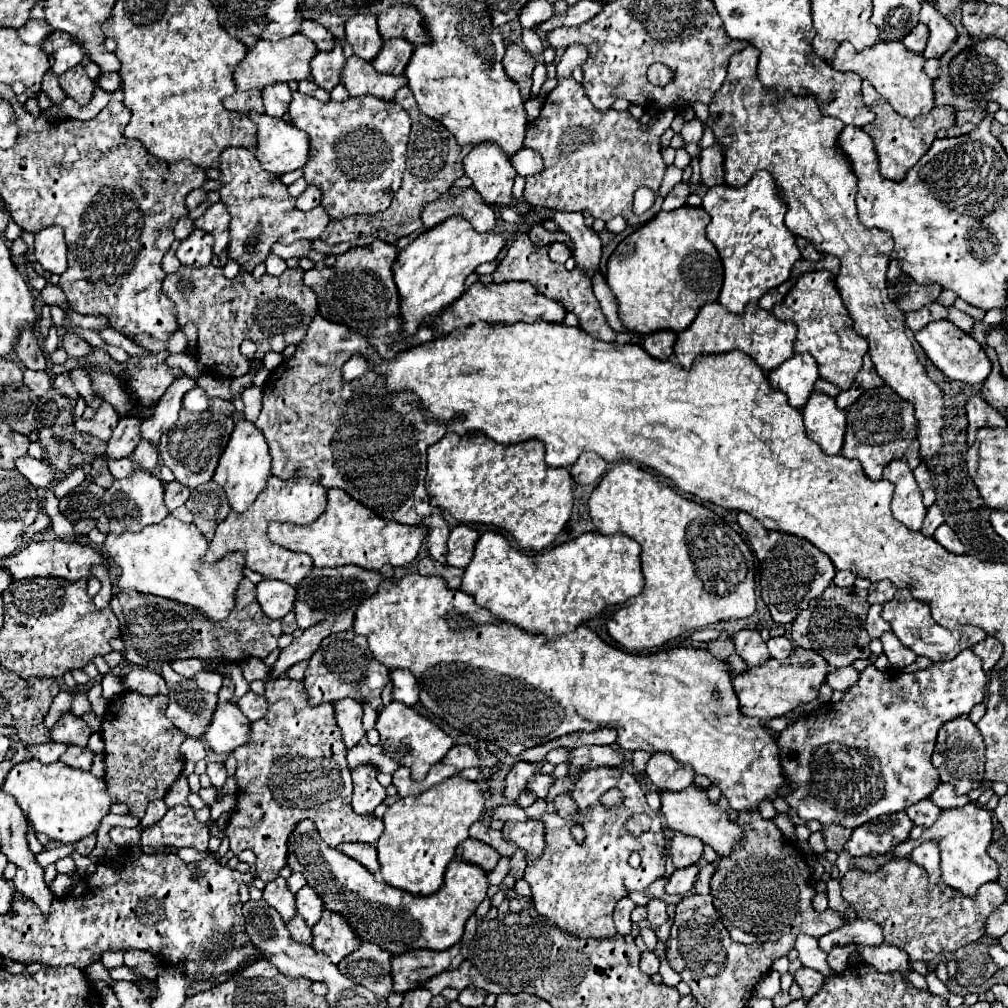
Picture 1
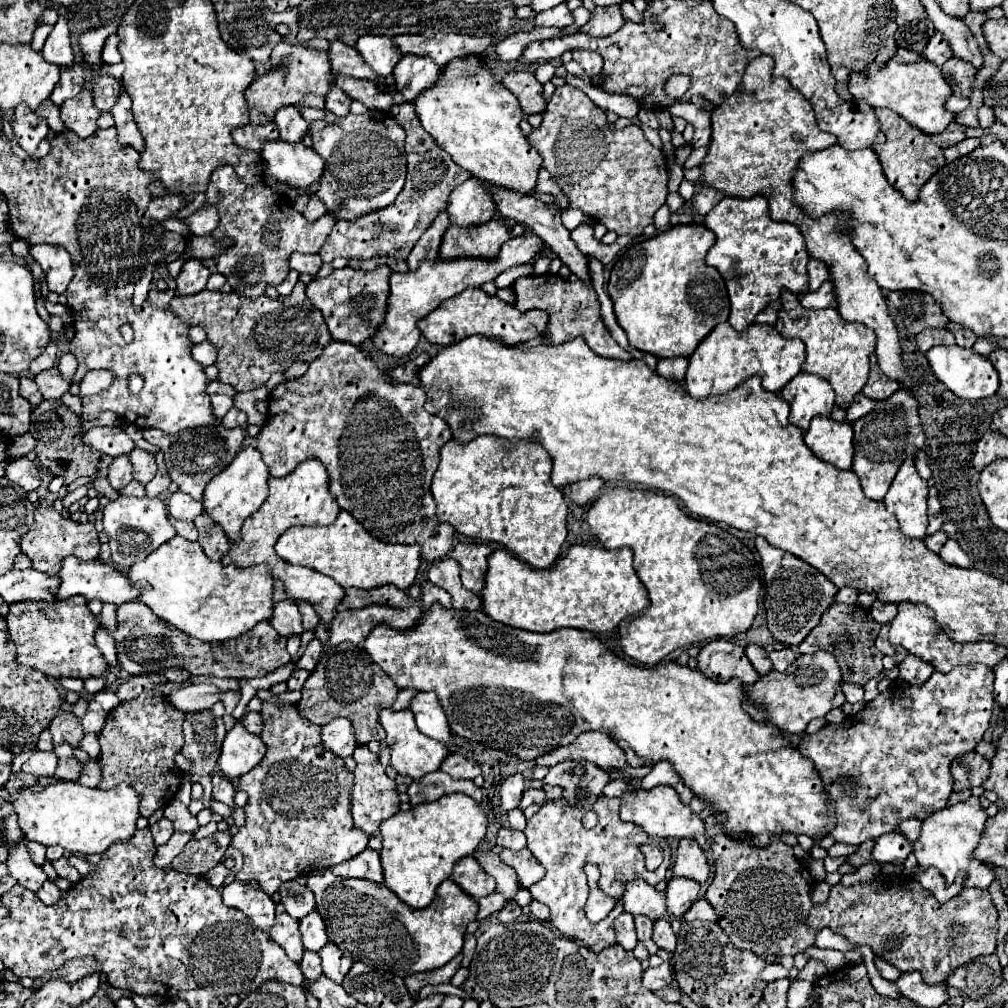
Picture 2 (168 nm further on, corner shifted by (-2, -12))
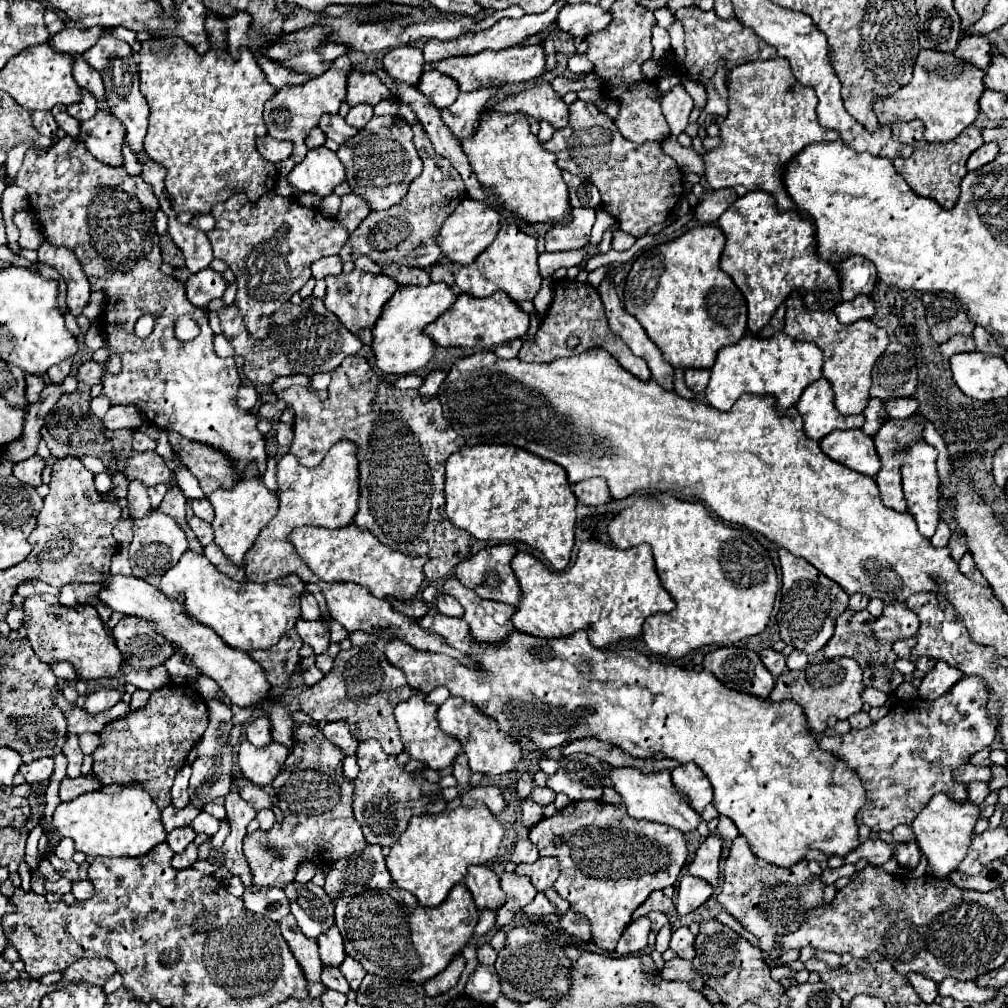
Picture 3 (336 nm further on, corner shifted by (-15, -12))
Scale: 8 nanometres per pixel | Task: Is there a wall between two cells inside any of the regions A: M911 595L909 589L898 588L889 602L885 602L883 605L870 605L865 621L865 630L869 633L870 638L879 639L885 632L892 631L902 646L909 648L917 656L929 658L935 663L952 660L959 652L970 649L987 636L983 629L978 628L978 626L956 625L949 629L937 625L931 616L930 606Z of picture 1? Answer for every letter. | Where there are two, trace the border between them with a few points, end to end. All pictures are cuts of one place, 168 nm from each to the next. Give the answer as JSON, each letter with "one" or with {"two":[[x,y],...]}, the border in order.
{"A":{"two":[[882,605],[880,615],[892,630]]}}

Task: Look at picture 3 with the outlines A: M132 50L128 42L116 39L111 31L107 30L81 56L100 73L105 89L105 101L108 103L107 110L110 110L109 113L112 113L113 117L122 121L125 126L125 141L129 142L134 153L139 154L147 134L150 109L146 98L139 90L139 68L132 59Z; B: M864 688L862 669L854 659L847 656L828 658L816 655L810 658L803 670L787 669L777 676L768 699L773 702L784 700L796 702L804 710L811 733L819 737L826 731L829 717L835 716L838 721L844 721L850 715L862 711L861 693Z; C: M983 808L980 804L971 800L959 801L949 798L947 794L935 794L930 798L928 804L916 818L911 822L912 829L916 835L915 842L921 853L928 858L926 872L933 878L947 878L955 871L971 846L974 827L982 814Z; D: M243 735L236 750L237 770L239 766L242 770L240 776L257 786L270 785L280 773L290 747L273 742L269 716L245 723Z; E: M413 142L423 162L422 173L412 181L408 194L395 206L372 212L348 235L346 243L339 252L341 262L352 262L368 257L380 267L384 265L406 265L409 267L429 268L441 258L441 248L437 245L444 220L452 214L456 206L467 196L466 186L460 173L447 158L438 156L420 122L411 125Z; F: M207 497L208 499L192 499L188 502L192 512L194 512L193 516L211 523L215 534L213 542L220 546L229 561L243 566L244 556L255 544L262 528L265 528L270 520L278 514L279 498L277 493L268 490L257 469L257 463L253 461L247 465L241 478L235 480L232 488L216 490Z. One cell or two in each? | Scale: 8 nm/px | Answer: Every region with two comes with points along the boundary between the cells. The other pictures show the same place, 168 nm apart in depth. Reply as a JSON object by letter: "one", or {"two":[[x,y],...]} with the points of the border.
{"A":"one","B":"one","C":"one","D":{"two":[[244,738],[253,745],[259,746],[266,745],[270,741],[272,742]]},"E":"one","F":{"two":[[208,499],[214,512],[211,523]]}}

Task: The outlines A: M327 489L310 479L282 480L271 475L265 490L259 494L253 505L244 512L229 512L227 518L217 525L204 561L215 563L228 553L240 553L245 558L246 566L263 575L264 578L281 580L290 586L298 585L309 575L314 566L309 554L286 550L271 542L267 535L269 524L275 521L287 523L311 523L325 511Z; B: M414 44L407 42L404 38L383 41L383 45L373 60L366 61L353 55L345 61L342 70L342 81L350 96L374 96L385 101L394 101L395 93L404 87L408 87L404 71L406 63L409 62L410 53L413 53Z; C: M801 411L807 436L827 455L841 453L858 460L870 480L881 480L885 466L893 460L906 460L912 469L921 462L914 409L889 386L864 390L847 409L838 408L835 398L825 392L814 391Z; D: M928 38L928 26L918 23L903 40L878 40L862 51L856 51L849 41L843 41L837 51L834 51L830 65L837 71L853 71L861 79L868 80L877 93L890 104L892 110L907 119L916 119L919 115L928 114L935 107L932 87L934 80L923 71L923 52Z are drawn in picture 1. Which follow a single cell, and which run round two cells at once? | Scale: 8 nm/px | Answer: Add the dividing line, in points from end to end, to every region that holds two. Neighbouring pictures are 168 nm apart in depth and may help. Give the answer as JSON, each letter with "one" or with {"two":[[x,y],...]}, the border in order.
{"A":"one","B":{"two":[[370,61],[369,63],[380,73],[403,75]]},"C":{"two":[[844,409],[845,430],[841,452]]},"D":{"two":[[899,41],[908,49],[922,55]]}}

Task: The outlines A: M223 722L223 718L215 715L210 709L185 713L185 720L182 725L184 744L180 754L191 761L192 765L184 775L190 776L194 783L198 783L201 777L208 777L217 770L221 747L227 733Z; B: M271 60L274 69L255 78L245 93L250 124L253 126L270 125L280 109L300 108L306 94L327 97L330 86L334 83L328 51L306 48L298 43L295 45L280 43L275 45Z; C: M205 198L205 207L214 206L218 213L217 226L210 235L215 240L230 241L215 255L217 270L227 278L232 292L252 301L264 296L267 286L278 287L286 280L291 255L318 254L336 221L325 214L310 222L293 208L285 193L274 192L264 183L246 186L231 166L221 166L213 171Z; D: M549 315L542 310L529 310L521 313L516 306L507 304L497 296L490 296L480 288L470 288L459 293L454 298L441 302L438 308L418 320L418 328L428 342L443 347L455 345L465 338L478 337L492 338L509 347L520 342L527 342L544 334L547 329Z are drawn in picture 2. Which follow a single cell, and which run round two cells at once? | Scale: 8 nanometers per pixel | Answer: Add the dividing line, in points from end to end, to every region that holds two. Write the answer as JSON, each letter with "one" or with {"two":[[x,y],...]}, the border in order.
{"A":"one","B":"one","C":"one","D":"one"}

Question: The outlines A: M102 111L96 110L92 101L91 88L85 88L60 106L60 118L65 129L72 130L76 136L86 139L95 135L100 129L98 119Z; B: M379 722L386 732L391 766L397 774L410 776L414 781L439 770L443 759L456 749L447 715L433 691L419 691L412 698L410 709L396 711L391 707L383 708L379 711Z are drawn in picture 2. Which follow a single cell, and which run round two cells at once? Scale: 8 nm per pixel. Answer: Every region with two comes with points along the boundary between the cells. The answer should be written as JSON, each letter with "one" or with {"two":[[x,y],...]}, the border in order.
{"A":"one","B":{"two":[[410,708],[414,716],[415,725],[429,737],[440,741],[450,751]]}}

